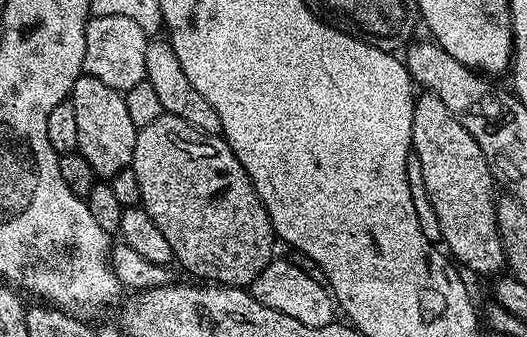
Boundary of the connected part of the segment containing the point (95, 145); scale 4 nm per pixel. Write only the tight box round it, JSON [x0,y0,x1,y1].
[70,73,138,180]

